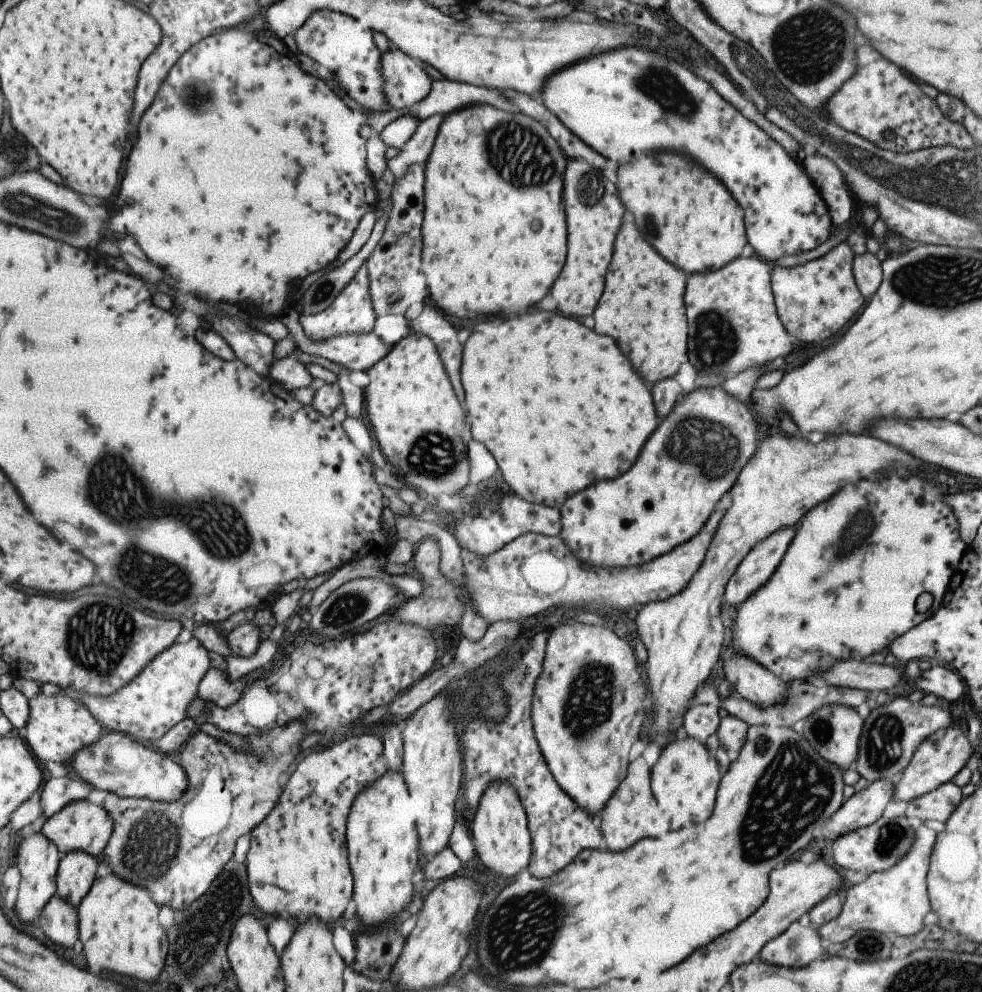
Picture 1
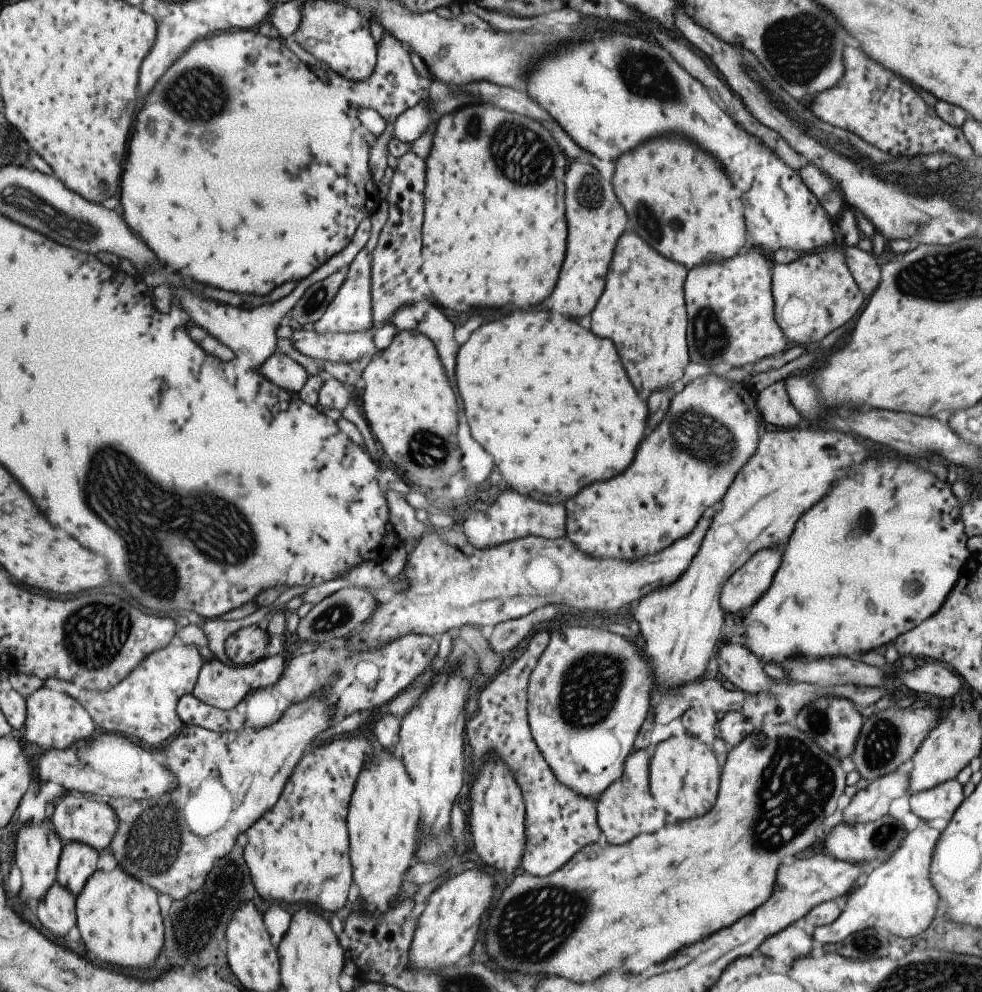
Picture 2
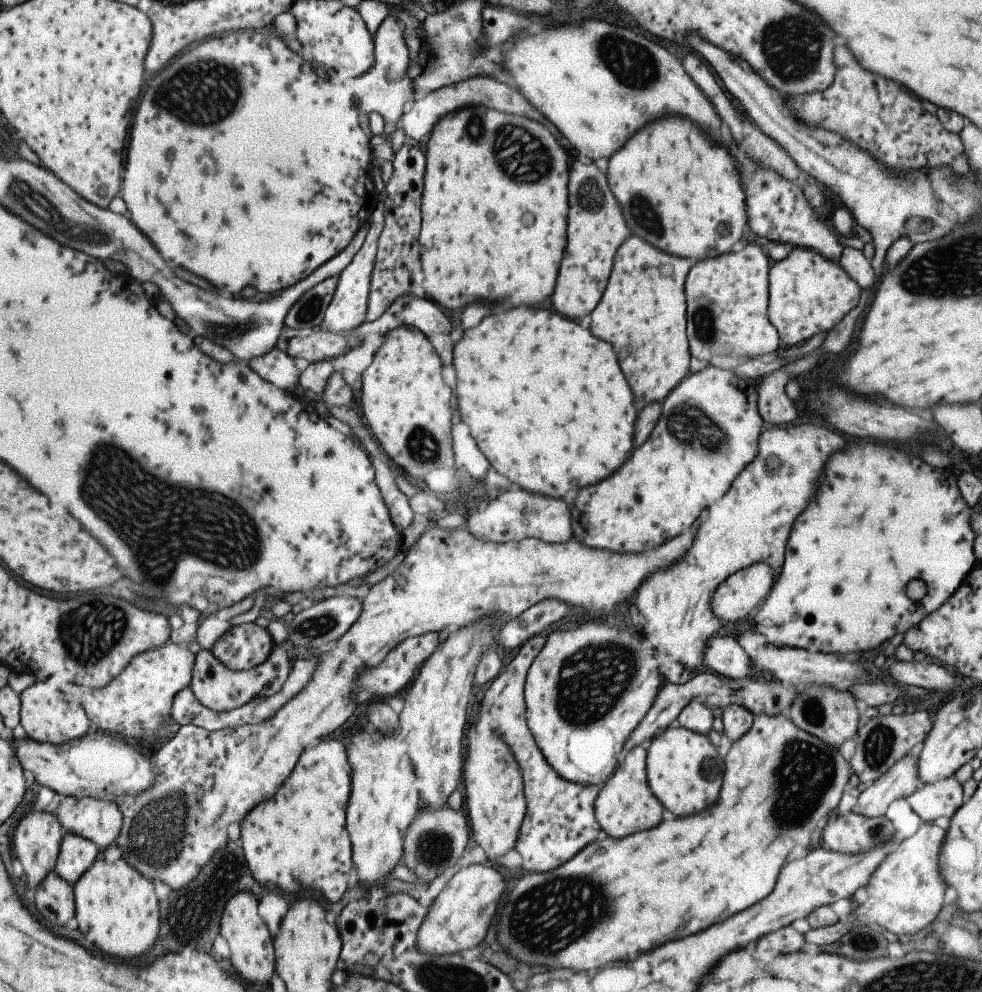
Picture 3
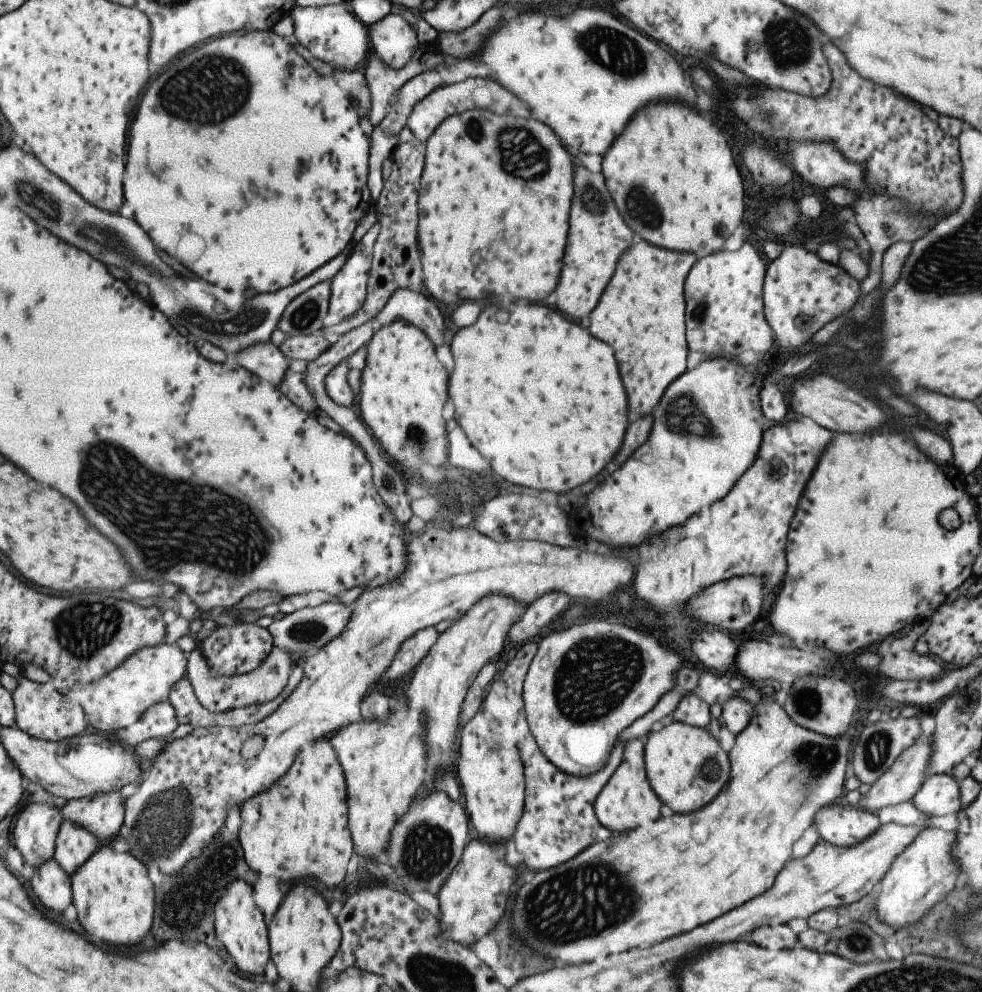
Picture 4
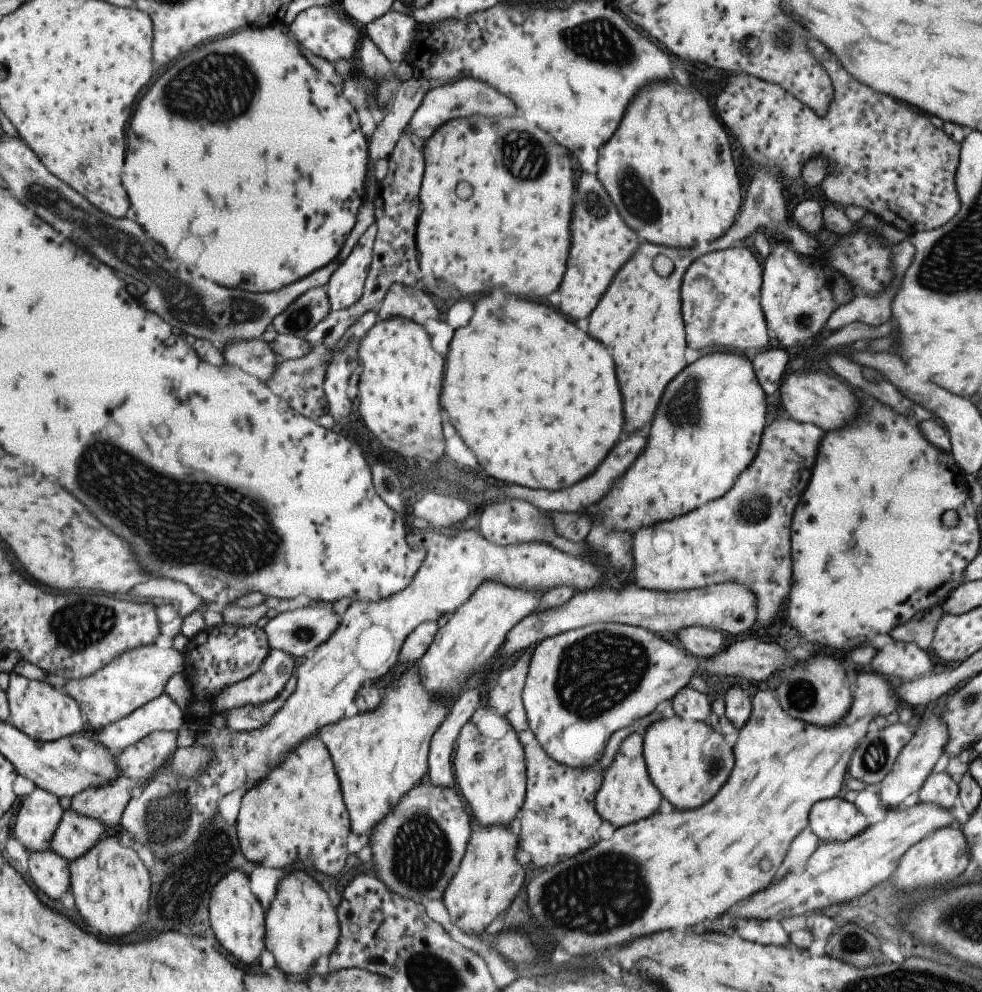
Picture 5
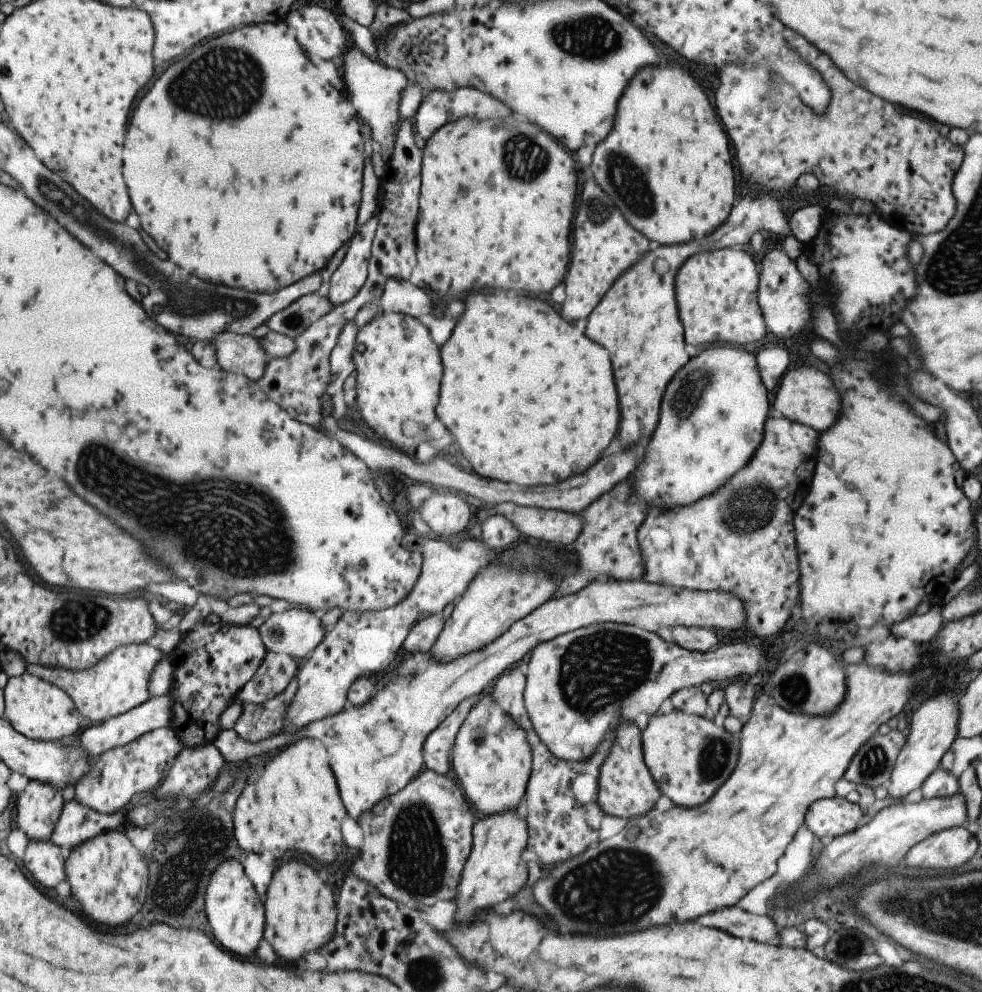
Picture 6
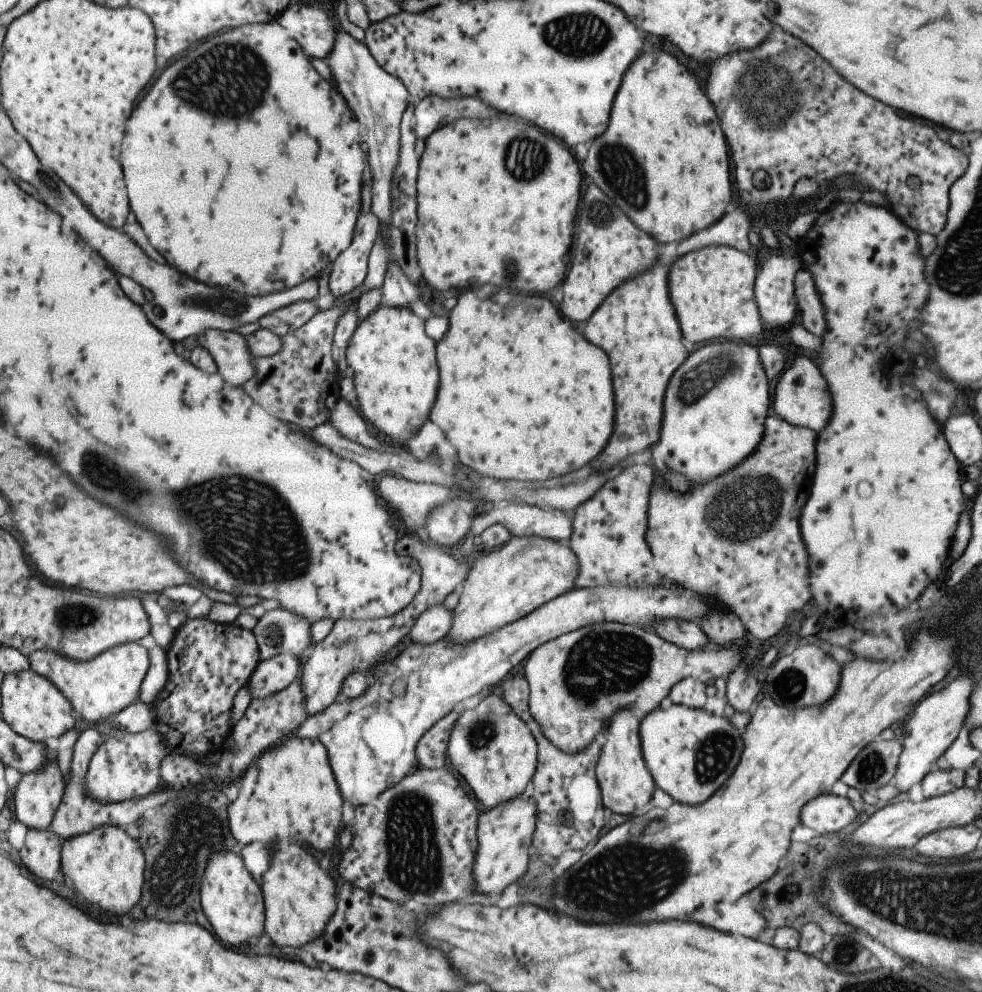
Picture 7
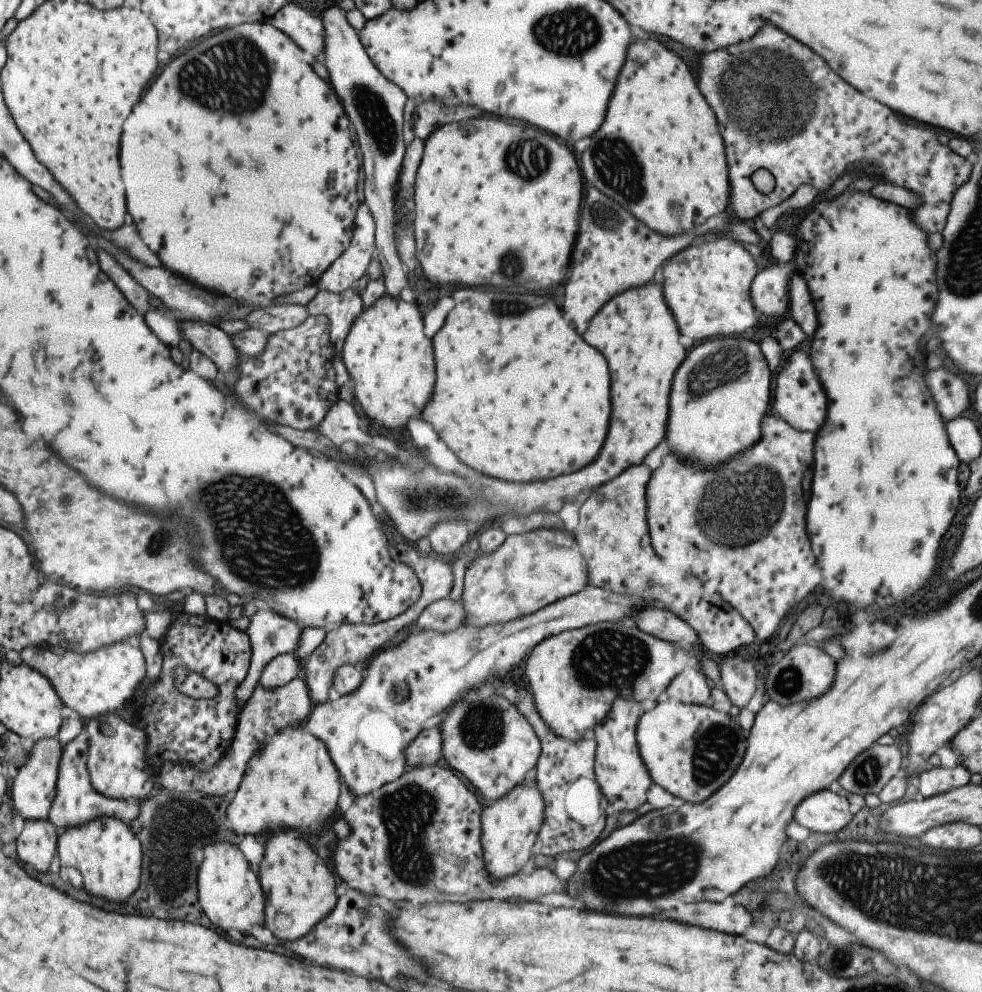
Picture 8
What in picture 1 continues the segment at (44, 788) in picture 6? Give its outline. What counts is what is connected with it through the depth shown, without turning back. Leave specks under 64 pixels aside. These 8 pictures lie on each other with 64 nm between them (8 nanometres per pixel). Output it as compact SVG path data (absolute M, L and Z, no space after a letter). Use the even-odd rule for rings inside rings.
M35 832L29 838L21 840L17 856L15 856L16 866L21 876L15 898L15 912L23 922L37 920L39 912L55 893L55 876L62 856L63 854L57 850L55 844L49 842L40 832Z

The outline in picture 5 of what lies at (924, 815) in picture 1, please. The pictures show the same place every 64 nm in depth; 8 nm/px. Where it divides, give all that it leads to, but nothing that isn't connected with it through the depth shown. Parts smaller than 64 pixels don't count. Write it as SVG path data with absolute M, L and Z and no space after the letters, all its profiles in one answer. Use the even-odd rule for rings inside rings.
M931 772L919 790L918 803L935 804L943 810L952 810L958 796L956 779L945 772Z

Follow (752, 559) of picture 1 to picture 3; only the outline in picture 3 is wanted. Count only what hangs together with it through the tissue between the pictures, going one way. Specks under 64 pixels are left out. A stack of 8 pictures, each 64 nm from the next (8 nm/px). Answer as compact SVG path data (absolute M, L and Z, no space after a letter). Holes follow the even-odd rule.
M753 563L742 571L730 574L715 587L708 600L716 624L735 623L745 618L767 598L773 581L773 572L763 563Z

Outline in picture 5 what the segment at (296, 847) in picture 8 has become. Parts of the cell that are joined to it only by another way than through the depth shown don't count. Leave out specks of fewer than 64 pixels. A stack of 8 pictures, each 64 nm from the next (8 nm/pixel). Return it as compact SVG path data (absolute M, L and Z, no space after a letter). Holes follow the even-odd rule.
M303 871L285 874L277 882L275 896L264 912L265 948L273 954L275 964L289 976L305 976L315 958L329 956L335 950L339 938L339 926L335 909L331 906L327 892Z

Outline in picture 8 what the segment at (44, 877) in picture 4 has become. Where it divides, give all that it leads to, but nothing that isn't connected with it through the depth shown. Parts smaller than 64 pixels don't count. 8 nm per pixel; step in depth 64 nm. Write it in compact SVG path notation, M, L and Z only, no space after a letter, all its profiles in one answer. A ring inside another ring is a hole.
M25 819L19 835L12 842L15 854L37 872L45 872L49 868L51 854L56 852L57 835L49 819Z

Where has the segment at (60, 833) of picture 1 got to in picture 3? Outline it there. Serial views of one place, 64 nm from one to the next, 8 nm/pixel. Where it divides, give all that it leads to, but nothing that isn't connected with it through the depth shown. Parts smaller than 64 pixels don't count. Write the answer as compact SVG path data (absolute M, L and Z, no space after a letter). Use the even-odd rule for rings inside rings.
M64 797L54 815L62 831L82 836L104 850L116 839L122 825L122 814L114 799Z

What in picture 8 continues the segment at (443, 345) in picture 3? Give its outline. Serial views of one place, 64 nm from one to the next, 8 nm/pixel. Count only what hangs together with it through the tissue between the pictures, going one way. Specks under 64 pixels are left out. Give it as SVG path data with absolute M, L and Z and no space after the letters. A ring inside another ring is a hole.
M339 5L328 6L322 12L320 21L324 43L319 60L325 66L328 84L335 91L350 122L359 151L360 168L363 168L363 202L374 222L373 258L382 270L385 295L399 299L403 296L402 289L409 287L407 272L397 256L394 243L392 198L405 147L402 137L402 108L407 98L395 83L387 80L378 68L375 68L359 42L358 31L349 26L346 12Z

